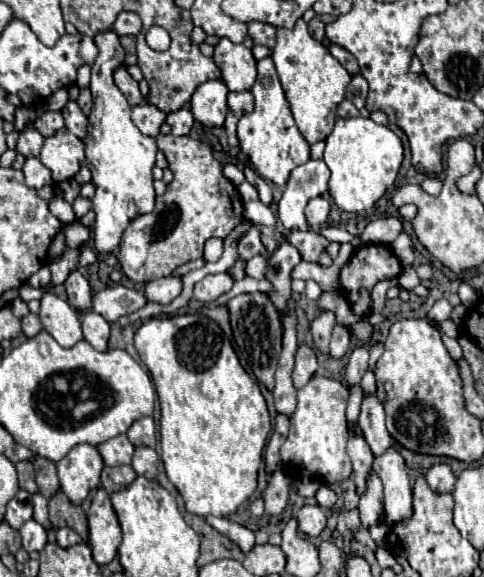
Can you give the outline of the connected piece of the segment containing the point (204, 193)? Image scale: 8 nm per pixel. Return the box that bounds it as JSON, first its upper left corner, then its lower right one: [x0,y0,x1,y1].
[119,134,243,282]

